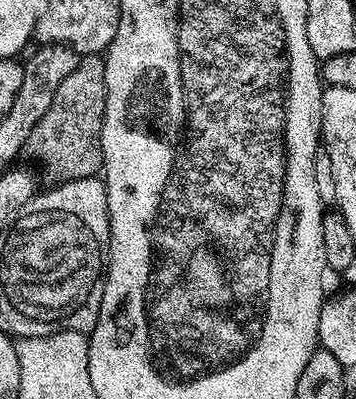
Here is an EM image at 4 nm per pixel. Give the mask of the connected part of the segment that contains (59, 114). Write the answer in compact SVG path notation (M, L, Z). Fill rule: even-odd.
M86 55L79 60L78 66L56 87L56 95L52 99L52 107L44 111L44 119L36 123L32 135L28 139L26 149L44 168L58 176L59 182L75 181L95 176L102 168L102 124L106 110L106 63L101 56Z

